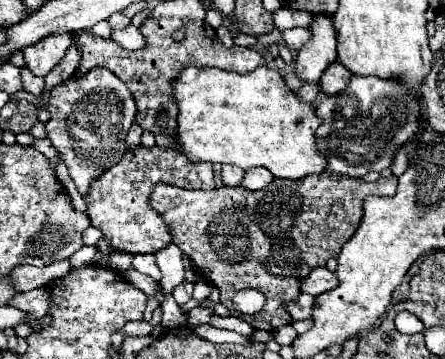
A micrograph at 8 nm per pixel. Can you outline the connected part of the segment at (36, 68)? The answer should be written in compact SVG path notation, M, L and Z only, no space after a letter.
M62 33L60 37L48 37L48 41L30 45L28 49L22 51L26 67L38 77L46 77L62 61L70 45L72 45L70 33Z

